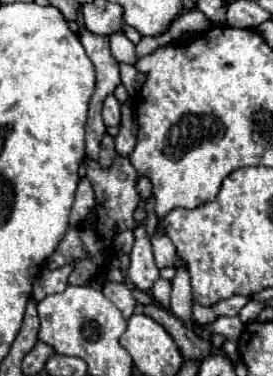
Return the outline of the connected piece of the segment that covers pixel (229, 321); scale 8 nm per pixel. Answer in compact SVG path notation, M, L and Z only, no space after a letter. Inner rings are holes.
M221 316L217 318L213 324L205 326L209 332L213 334L223 334L227 340L239 340L241 332L243 332L243 322L235 316L235 318L229 318L229 316Z

